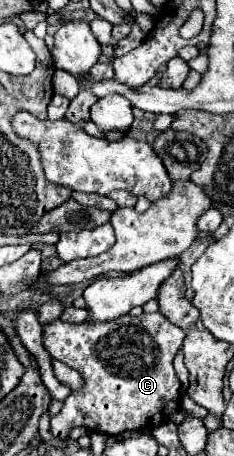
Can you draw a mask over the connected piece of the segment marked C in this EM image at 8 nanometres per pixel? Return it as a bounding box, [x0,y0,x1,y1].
[43,311,185,439]

